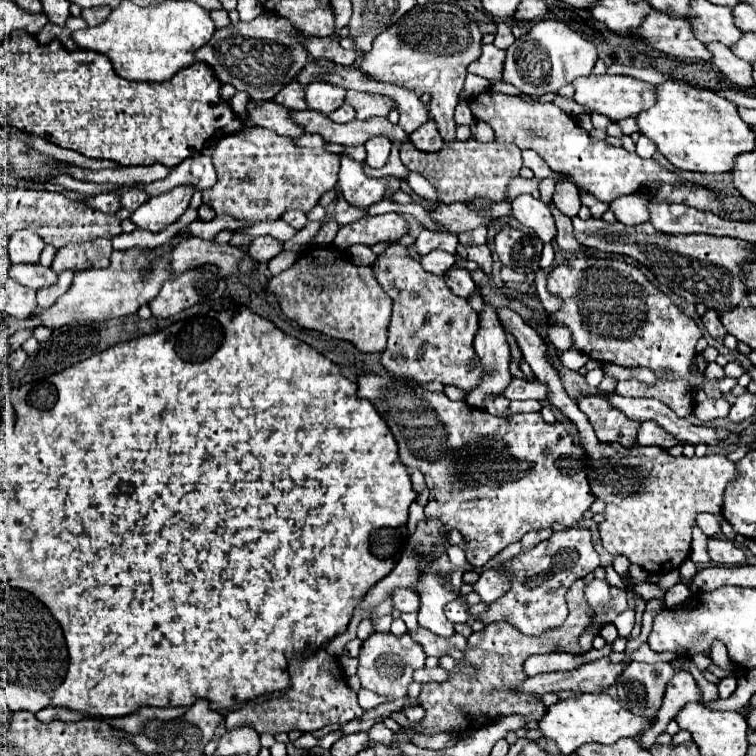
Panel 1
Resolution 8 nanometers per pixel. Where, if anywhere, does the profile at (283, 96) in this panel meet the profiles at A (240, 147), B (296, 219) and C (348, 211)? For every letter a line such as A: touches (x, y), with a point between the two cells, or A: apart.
A: apart
B: apart
C: apart

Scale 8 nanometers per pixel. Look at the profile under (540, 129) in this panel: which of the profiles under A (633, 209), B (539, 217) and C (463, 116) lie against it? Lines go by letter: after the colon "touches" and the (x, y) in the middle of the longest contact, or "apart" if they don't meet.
A: touches (627, 194)
B: apart
C: touches (470, 110)

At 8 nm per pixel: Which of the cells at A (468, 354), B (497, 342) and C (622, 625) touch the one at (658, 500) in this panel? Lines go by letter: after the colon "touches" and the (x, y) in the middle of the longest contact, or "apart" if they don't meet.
A: apart
B: touches (499, 321)
C: apart

